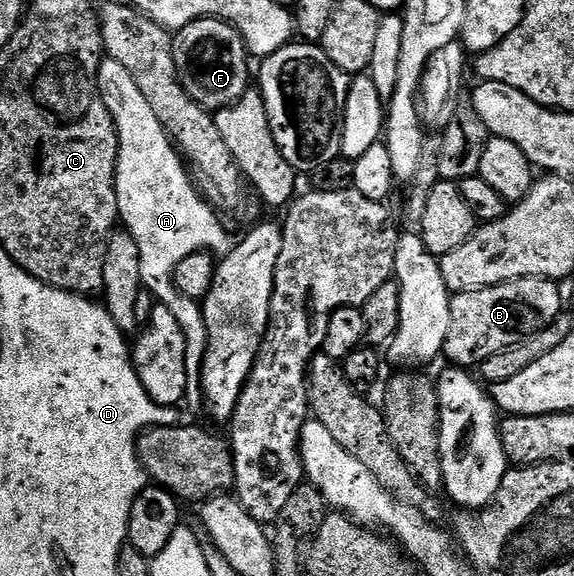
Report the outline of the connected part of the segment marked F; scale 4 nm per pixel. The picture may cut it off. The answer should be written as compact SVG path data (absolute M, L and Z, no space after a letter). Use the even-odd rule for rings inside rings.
M204 17L176 30L173 54L181 86L191 99L195 99L195 103L207 110L216 111L235 103L251 87L251 54L245 48L241 32L228 21L220 21L217 17Z

